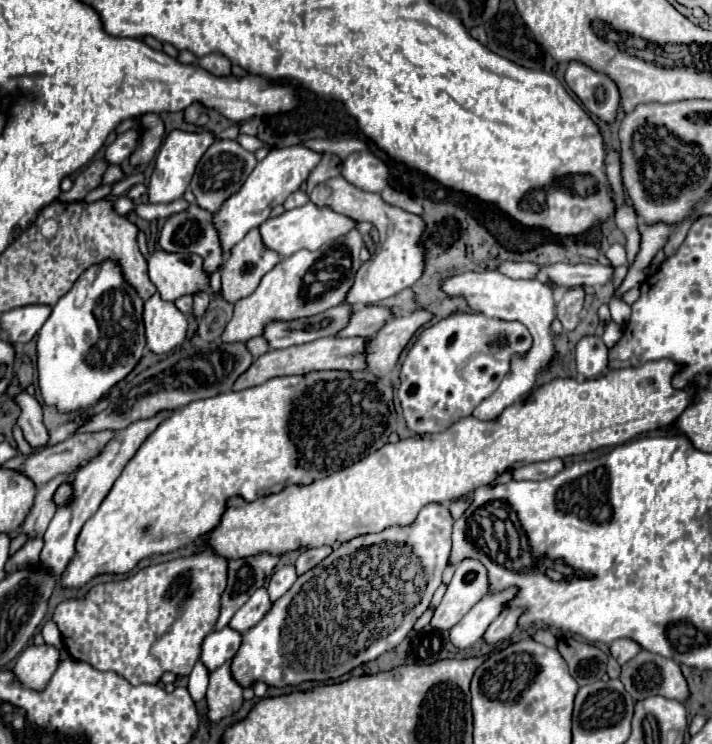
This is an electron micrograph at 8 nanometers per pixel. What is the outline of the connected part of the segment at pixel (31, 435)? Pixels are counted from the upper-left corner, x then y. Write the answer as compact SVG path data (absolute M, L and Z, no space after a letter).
M12 386L8 392L10 394L16 394L16 402L22 408L18 426L22 428L24 438L28 440L28 444L34 450L46 448L48 446L48 440L50 440L50 434L48 434L48 430L46 430L46 426L42 422L42 406L30 394L26 394L26 392L24 394L18 394L18 388L16 386Z

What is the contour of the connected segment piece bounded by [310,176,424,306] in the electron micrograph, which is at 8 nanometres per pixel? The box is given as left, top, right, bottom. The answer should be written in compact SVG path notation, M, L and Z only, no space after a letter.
M342 176L330 178L322 184L318 184L312 194L310 194L310 202L316 206L324 206L324 208L332 208L338 214L344 214L352 220L368 220L372 222L378 232L380 232L380 246L378 250L370 256L370 260L366 260L356 278L352 288L348 290L348 296L344 300L344 304L354 306L354 304L376 304L380 300L386 300L390 296L396 296L398 292L410 288L420 276L422 276L422 268L424 268L424 252L418 246L420 242L420 234L424 230L424 222L420 216L416 214L408 214L400 208L388 206L380 194L374 192L364 192L352 184L348 184Z

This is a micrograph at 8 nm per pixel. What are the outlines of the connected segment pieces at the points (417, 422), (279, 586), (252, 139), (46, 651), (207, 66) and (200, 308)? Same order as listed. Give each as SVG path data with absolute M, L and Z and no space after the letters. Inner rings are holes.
M454 312L446 316L444 320L424 328L414 344L410 346L402 368L400 368L400 386L396 390L406 428L416 434L438 434L448 430L454 422L458 422L464 416L470 416L472 410L488 398L500 384L500 380L510 370L510 358L514 354L524 356L532 348L532 336L528 328L520 322L506 322L496 318L486 318L484 314L472 314L472 312ZM500 336L506 336L506 346L496 346L496 340Z
M282 566L282 568L278 568L272 574L270 582L268 582L270 602L276 602L280 596L284 596L290 590L290 586L296 582L296 578L298 578L298 574L296 574L294 566Z
M240 134L240 136L236 138L236 142L242 144L242 146L244 146L246 150L250 150L250 152L255 152L258 148L262 148L262 146L266 146L269 150L272 148L272 145L260 142L256 136L244 136L244 134Z
M28 646L18 662L14 664L14 674L22 686L42 690L60 664L60 648L56 646Z
M208 54L208 56L202 56L198 60L198 66L202 66L204 70L216 74L216 76L228 76L230 74L230 60L226 56L220 56L220 54Z
M200 290L200 292L194 294L194 314L196 314L196 318L200 318L204 314L208 302L210 302L210 292L208 290Z

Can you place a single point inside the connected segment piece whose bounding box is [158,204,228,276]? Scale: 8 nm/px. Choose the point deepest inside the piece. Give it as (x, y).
(192, 231)

